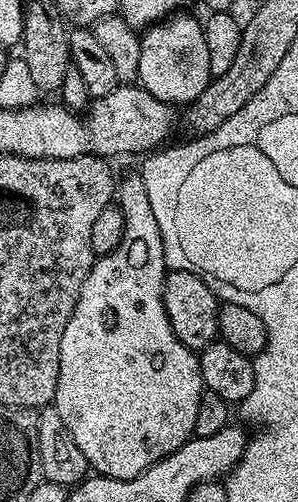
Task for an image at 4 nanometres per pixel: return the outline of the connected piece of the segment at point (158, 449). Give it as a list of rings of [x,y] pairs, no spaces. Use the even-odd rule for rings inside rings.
[[[139,170],[129,175],[119,176],[118,206],[122,209],[122,217],[126,217],[126,229],[118,249],[108,255],[101,255],[93,262],[90,273],[82,285],[82,293],[74,305],[74,313],[70,321],[66,321],[66,333],[62,333],[62,349],[60,350],[60,364],[58,365],[58,389],[54,405],[58,413],[62,413],[62,421],[66,421],[66,429],[70,429],[70,437],[82,449],[82,457],[86,457],[89,468],[97,476],[105,479],[133,479],[138,477],[148,467],[153,467],[158,461],[167,459],[194,435],[194,417],[198,417],[198,405],[202,401],[206,390],[202,381],[200,356],[191,351],[178,337],[174,337],[174,329],[170,325],[170,317],[166,313],[164,304],[164,277],[166,264],[164,262],[164,246],[162,233],[158,229],[158,220],[154,217],[154,209],[150,209],[150,197],[146,197],[146,181]]]

